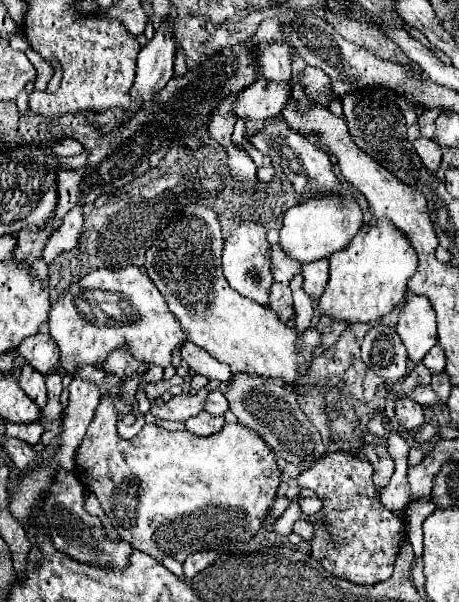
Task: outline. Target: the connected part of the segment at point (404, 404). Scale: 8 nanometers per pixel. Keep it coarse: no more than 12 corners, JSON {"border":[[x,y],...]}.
{"border":[[396,401],[396,419],[410,433],[422,427],[424,413],[418,403]]}

